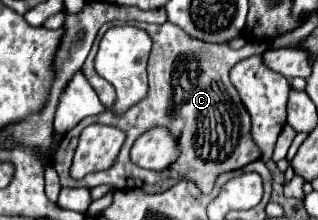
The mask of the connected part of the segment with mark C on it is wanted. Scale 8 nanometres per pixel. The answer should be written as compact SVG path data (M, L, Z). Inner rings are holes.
M169 21L163 25L139 23L137 27L147 31L153 39L153 49L151 49L149 65L147 65L147 69L151 69L149 93L147 93L145 101L141 101L141 103L129 107L125 113L117 115L113 111L113 105L117 99L115 87L109 81L105 81L101 75L97 75L95 67L93 67L93 61L97 55L97 43L99 43L99 41L95 41L95 47L91 49L87 61L83 63L83 69L85 69L85 75L89 77L89 83L97 91L105 111L99 115L93 115L93 117L85 117L75 129L71 129L61 139L61 145L53 157L53 167L61 177L61 187L91 189L91 187L107 183L113 189L127 191L127 189L141 189L145 185L153 185L153 183L167 181L167 179L189 179L189 181L195 181L203 193L211 193L219 173L241 169L247 163L261 157L259 147L253 145L253 139L251 139L251 115L245 109L237 89L233 87L233 83L229 79L229 71L237 61L241 61L249 55L255 55L255 53L263 53L265 49L269 49L269 45L265 41L261 41L261 43L255 41L255 43L247 43L239 51L233 51L229 45L215 45L215 43L205 43L205 41L193 39L177 25L171 25ZM92 123L115 125L115 127L123 129L127 133L125 151L121 151L117 165L113 165L113 169L109 169L109 173L91 173L79 181L79 179L69 177L69 167L73 163L73 153L75 153L75 139L79 137L79 133L83 129ZM153 127L167 127L169 133L173 135L173 139L179 143L177 161L161 171L143 169L143 167L135 165L129 157L129 151L131 151L133 143L139 139L139 135L143 135L145 131L149 131Z

